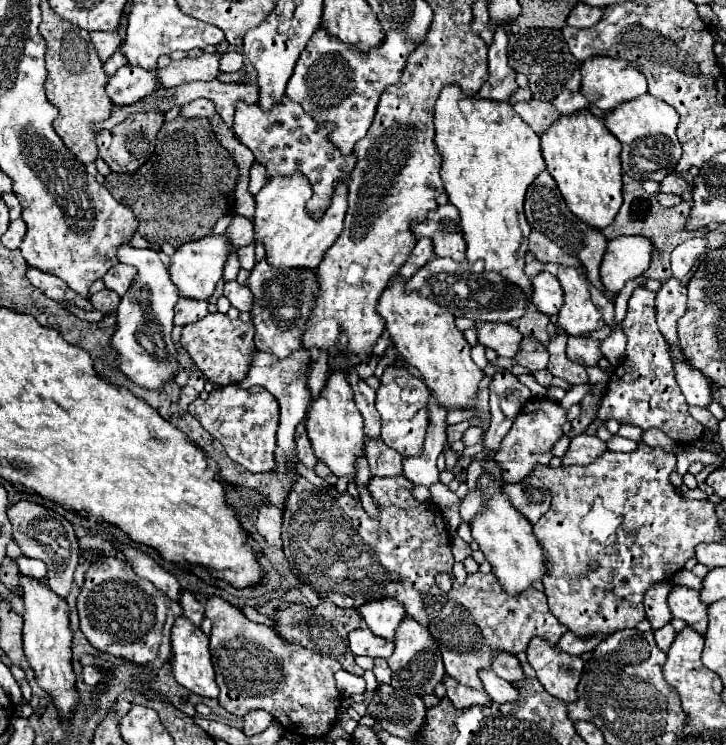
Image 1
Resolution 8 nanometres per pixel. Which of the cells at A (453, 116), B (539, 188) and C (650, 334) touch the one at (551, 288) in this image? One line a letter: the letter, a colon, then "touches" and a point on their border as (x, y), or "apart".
A: touches (531, 287)
B: apart
C: apart

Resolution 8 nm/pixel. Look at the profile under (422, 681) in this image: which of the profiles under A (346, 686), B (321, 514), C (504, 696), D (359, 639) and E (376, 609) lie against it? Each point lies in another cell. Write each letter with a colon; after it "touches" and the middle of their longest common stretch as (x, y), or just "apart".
A: apart
B: touches (433, 637)
C: apart
D: touches (393, 649)
E: touches (397, 626)

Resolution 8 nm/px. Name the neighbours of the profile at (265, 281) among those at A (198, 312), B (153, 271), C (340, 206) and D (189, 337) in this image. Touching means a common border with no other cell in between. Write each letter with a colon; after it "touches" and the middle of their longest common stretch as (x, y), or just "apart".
A: apart
B: apart
C: touches (287, 268)
D: touches (253, 335)

